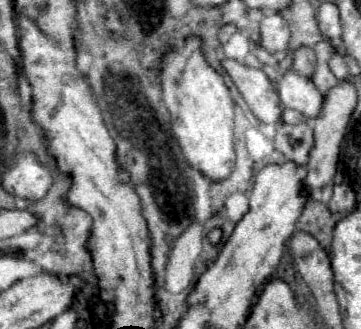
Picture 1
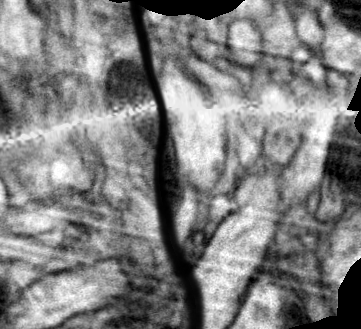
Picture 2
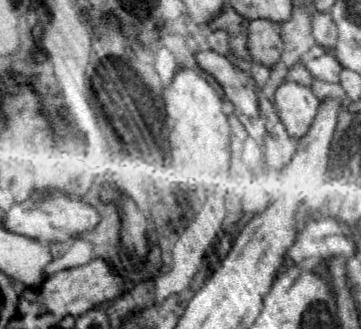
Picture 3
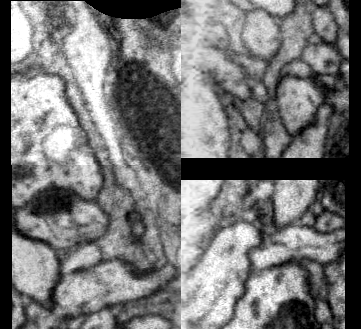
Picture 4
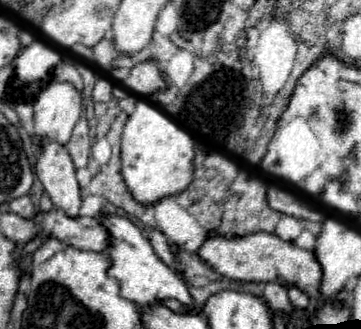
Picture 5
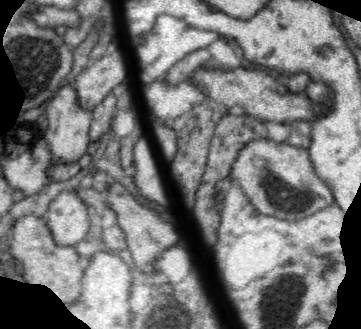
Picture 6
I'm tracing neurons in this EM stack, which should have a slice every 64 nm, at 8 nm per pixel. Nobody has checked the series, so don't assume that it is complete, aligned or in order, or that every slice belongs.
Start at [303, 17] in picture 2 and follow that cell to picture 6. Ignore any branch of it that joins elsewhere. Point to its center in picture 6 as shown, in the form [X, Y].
[0, 194]

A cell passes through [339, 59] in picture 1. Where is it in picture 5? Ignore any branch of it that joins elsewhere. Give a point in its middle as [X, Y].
[32, 64]

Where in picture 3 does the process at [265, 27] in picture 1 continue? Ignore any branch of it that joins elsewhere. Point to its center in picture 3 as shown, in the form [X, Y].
[266, 46]

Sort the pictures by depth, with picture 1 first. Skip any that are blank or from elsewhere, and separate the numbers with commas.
1, 2, 3, 4, 5, 6

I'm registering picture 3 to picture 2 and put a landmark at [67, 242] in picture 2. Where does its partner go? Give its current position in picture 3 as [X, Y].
[52, 246]

